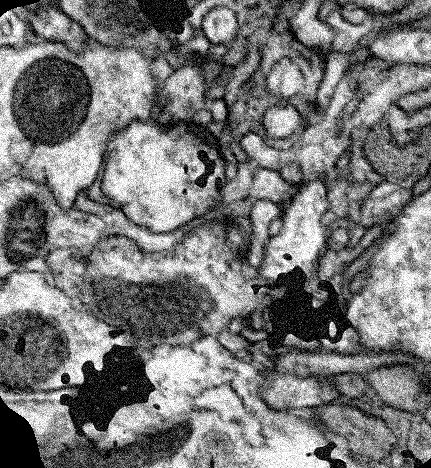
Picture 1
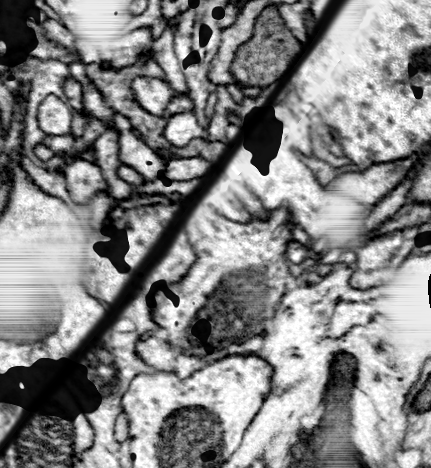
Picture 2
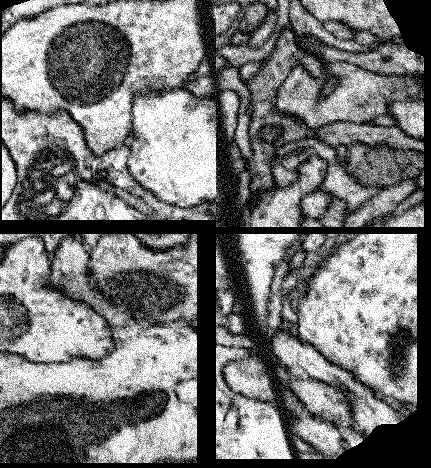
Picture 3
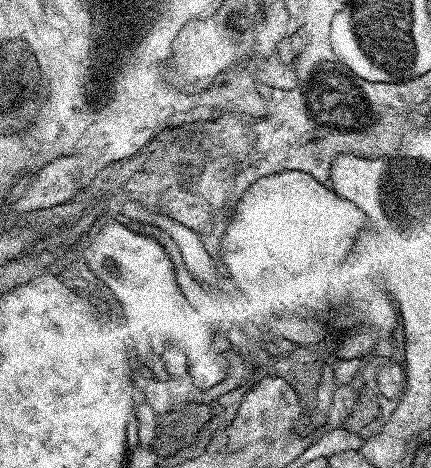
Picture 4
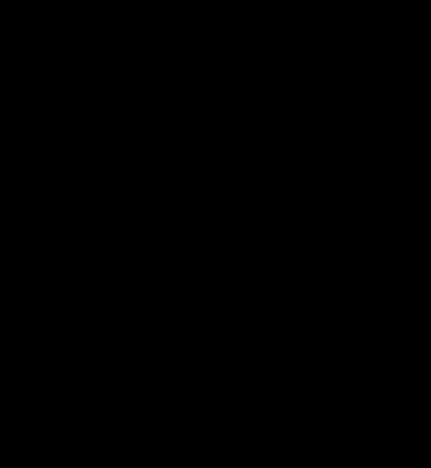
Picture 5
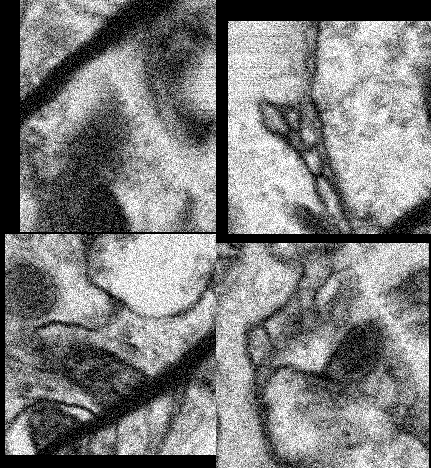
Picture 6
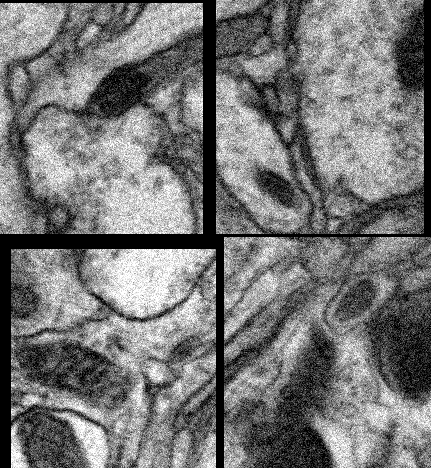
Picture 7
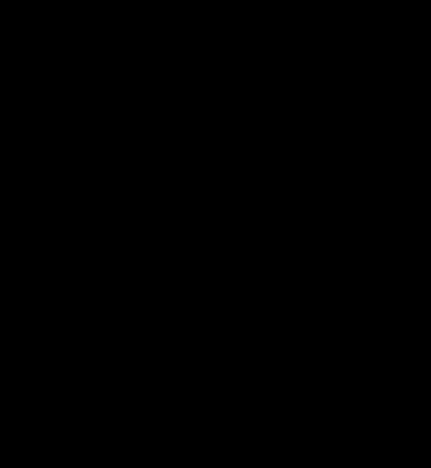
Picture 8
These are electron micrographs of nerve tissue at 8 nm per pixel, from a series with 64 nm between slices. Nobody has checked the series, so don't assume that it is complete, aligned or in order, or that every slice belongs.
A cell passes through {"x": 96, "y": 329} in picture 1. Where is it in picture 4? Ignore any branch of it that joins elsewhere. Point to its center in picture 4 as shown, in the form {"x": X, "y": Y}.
{"x": 203, "y": 48}

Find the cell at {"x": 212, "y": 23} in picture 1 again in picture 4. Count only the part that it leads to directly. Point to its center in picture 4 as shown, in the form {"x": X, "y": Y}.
{"x": 389, "y": 380}

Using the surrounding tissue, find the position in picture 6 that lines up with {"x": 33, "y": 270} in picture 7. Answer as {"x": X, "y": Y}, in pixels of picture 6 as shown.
{"x": 41, "y": 263}

